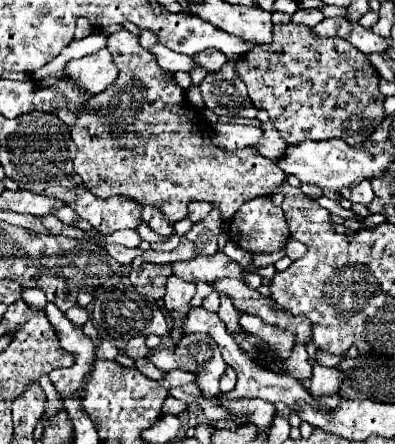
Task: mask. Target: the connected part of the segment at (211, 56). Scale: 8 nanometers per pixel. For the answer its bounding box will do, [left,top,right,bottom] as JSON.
[194,48,228,72]

